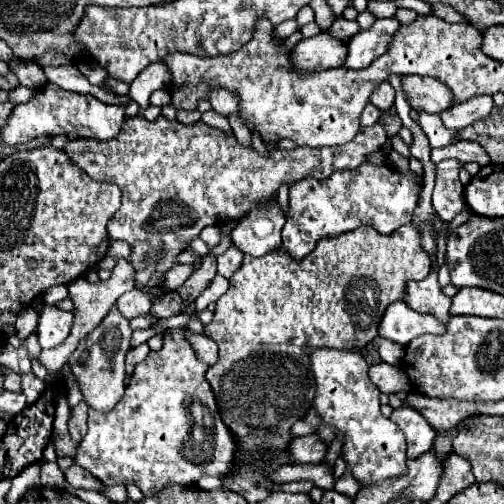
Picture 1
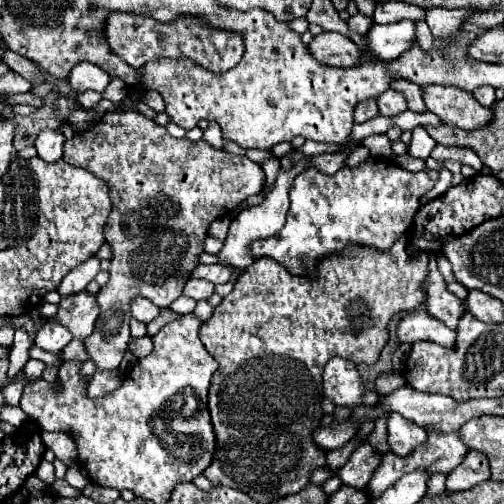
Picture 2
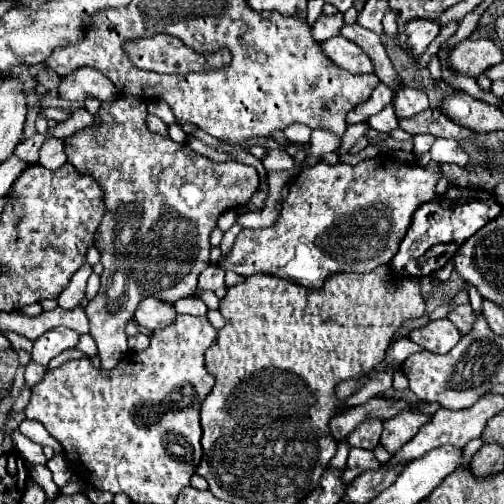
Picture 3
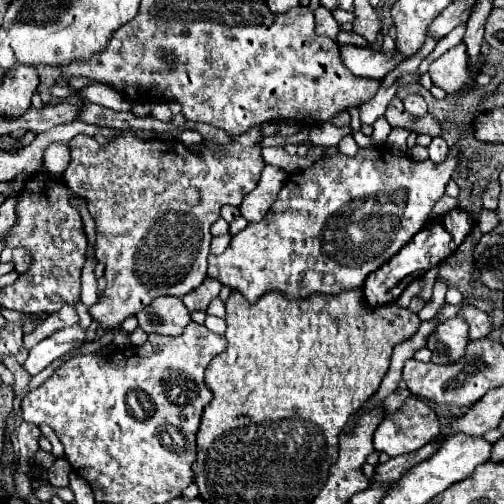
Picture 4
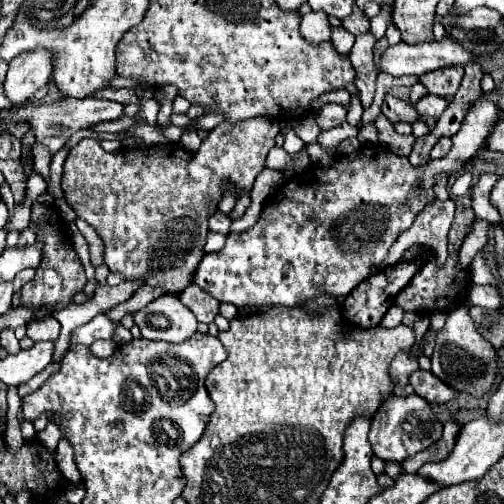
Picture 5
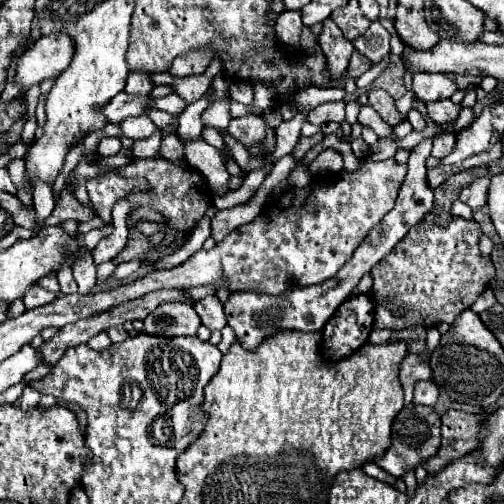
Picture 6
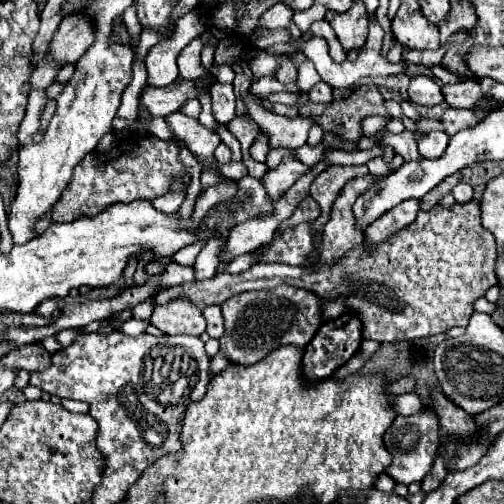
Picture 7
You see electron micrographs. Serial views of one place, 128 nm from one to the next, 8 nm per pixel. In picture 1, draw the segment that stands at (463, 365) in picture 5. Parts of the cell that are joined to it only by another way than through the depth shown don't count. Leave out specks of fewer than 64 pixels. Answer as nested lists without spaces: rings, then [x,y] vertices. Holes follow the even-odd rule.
[[[404,302],[390,304],[378,326],[378,334],[382,338],[388,338],[402,346],[406,346],[420,334],[442,334],[442,332],[444,326],[434,316],[416,312]]]

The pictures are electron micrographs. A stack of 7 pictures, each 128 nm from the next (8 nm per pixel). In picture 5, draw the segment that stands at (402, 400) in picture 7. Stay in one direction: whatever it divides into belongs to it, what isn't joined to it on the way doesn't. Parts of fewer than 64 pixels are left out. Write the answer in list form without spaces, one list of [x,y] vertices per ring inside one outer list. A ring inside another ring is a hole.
[[[420,368],[410,374],[410,386],[414,388],[418,396],[422,396],[430,404],[444,404],[450,398],[458,396],[458,392],[450,388],[448,384],[444,384],[438,376],[434,376],[428,370],[420,370]]]

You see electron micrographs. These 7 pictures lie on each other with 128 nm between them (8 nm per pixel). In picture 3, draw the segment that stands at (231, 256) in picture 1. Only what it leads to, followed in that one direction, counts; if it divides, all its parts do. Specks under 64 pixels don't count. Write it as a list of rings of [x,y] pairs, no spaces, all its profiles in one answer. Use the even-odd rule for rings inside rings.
[[[210,264],[202,274],[198,282],[198,290],[218,290],[224,286],[224,272],[220,266]]]

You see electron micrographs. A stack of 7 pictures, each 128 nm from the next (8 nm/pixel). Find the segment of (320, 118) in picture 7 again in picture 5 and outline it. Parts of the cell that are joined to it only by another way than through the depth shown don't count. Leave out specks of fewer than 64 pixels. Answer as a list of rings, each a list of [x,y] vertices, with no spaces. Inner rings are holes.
[[[386,94],[384,98],[384,104],[382,104],[382,114],[394,124],[394,122],[408,122],[408,124],[414,124],[420,116],[418,112],[414,110],[414,106],[410,102],[404,102],[404,100],[398,100],[390,94]]]

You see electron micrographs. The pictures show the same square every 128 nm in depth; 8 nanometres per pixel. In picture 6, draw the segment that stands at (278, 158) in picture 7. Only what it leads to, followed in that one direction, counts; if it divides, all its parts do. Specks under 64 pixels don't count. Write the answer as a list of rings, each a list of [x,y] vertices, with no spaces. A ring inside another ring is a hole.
[[[319,132],[318,134],[312,137],[300,137],[298,143],[296,144],[292,154],[296,160],[301,161],[304,155],[314,146],[321,143],[323,141],[324,135]]]

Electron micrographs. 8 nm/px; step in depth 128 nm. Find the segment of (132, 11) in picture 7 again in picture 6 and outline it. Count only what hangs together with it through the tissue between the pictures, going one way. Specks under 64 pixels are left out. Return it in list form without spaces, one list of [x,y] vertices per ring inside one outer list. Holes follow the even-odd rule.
[[[130,72],[128,76],[128,82],[126,82],[126,92],[128,94],[142,94],[142,96],[148,96],[152,92],[152,82],[148,80],[148,74],[146,72]]]

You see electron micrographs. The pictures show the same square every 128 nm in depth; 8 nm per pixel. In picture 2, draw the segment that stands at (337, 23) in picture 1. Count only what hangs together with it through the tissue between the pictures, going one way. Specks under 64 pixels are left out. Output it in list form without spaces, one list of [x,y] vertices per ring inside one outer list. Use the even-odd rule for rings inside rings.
[[[356,14],[356,16],[352,16],[352,18],[348,20],[348,26],[350,26],[354,32],[358,32],[358,34],[366,34],[368,28],[370,28],[370,24],[372,24],[372,18],[366,18],[364,14]]]

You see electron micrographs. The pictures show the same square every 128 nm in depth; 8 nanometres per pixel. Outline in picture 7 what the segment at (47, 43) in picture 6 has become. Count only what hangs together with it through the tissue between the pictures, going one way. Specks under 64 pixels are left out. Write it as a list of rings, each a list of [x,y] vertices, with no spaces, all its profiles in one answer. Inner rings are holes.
[[[84,14],[66,16],[48,44],[48,56],[58,66],[76,64],[76,60],[80,60],[80,56],[92,44],[94,40],[92,36],[94,36],[94,30],[88,16]]]

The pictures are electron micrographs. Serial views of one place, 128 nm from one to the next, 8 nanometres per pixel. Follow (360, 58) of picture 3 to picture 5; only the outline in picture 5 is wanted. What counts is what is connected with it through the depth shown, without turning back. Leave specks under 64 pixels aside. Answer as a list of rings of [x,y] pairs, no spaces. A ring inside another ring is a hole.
[[[444,38],[442,42],[426,42],[426,44],[406,44],[398,42],[396,46],[388,46],[380,58],[380,72],[390,76],[416,74],[422,76],[426,72],[446,68],[446,66],[466,66],[468,60],[476,60],[478,56],[464,50],[460,44]]]

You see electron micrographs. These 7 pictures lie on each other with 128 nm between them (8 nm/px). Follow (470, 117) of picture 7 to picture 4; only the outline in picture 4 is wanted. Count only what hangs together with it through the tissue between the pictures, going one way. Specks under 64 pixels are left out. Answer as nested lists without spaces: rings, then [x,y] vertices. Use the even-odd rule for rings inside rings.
[[[410,94],[410,96],[406,96],[402,102],[404,102],[404,108],[406,108],[412,116],[424,116],[424,114],[428,112],[426,100],[424,100],[420,94]]]

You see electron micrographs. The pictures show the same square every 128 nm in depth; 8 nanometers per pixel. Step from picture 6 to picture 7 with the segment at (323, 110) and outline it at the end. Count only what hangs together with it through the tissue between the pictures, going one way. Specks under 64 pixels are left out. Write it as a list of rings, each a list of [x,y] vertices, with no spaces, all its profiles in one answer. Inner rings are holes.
[[[246,94],[244,104],[248,110],[248,116],[270,136],[272,148],[300,148],[308,136],[312,120],[304,120],[304,116],[298,118],[284,118],[264,108],[264,104],[258,102],[258,96]]]

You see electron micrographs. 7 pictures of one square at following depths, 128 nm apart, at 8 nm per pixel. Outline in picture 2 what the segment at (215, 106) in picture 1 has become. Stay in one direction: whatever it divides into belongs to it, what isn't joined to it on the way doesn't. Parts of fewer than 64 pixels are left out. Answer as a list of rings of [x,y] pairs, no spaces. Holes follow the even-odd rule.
[[[210,124],[206,130],[204,130],[204,140],[208,144],[212,144],[214,148],[222,148],[222,132],[220,132],[220,126],[218,124]]]

